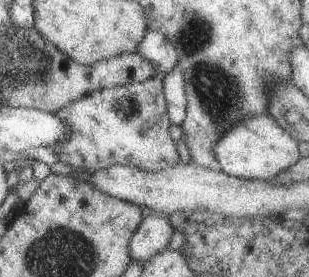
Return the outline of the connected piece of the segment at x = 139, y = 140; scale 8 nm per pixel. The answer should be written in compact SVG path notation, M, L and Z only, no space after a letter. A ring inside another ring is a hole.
M157 73L138 83L94 90L55 111L53 114L70 127L68 140L51 146L59 162L87 171L125 165L153 172L179 163L175 142L167 132L170 124L161 80Z

